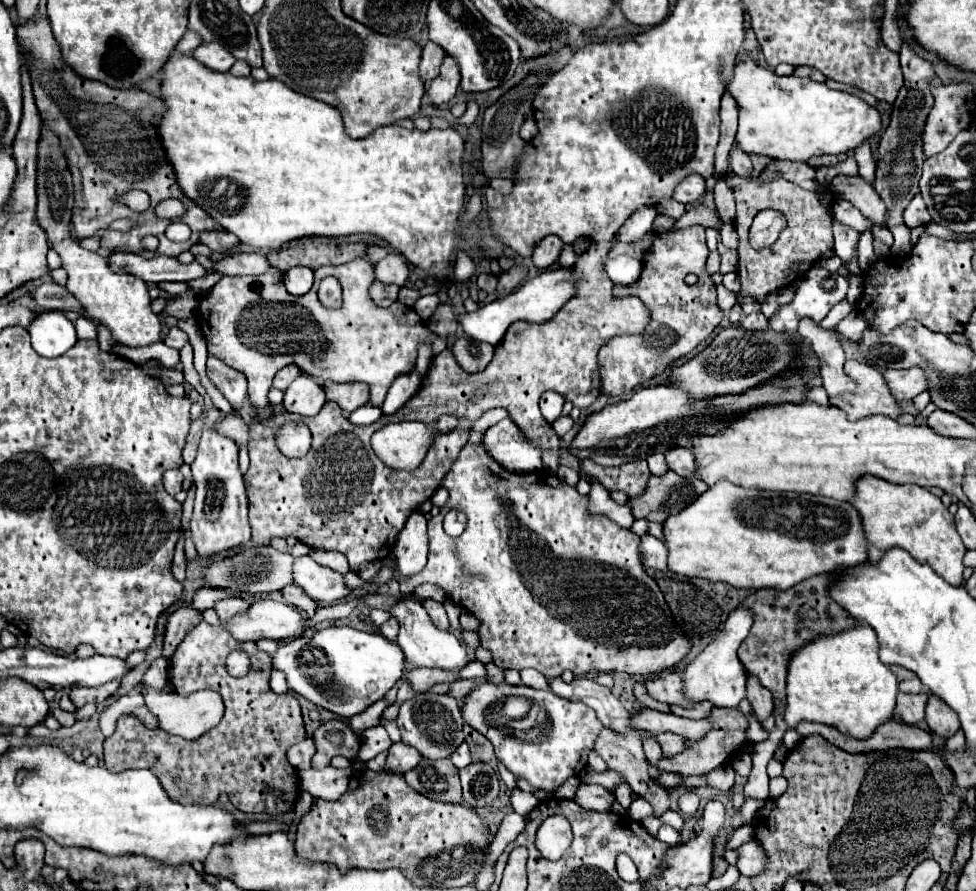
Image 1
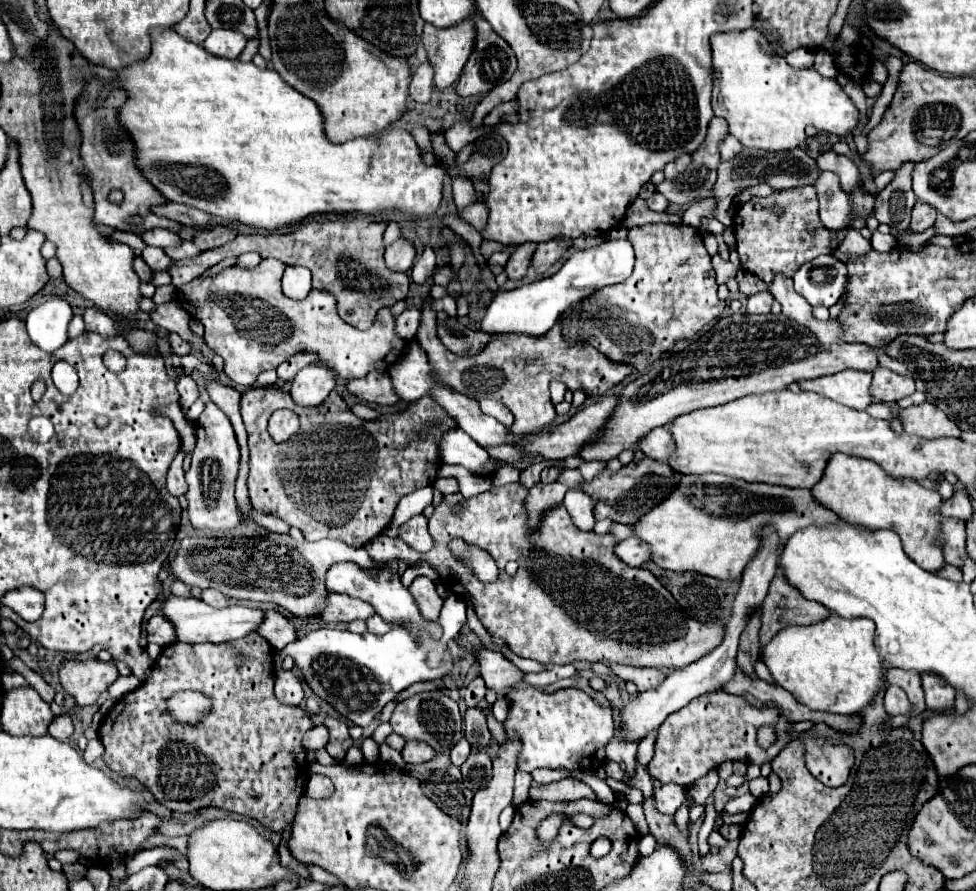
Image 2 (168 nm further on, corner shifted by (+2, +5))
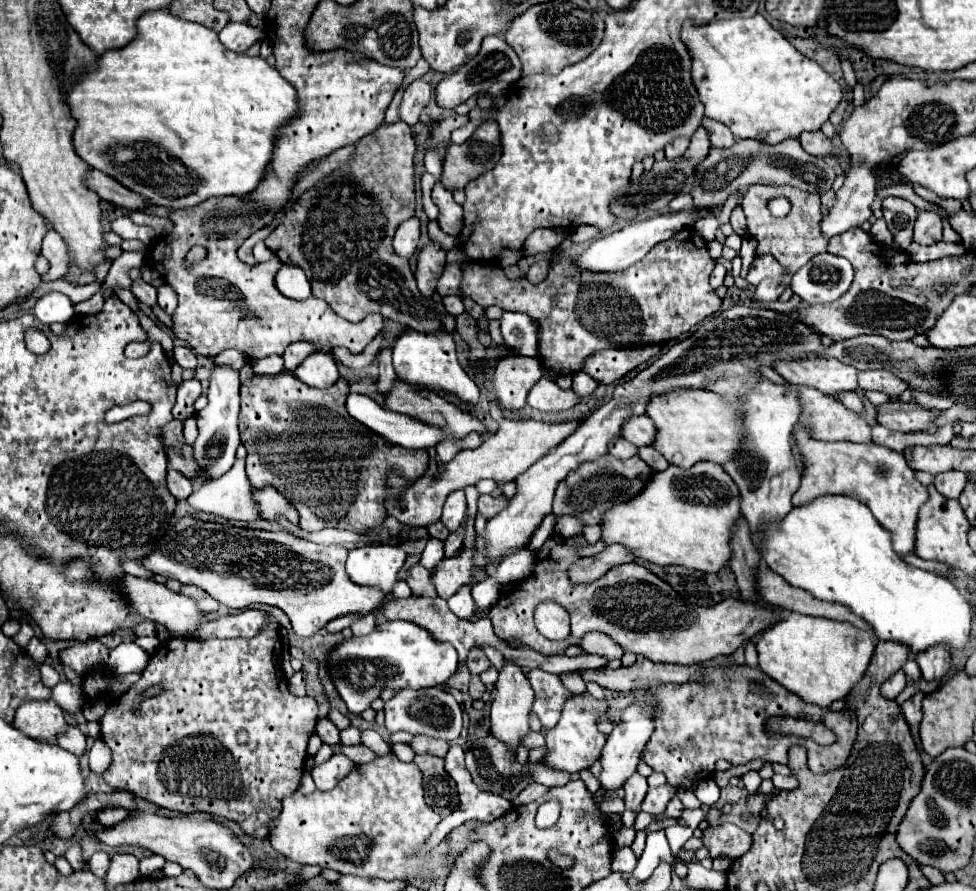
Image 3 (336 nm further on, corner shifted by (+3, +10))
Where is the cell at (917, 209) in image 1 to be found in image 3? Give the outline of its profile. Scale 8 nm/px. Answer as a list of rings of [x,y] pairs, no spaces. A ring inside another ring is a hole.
[[[921,210],[915,220],[913,240],[919,244],[933,244],[941,240],[941,218],[935,212]]]

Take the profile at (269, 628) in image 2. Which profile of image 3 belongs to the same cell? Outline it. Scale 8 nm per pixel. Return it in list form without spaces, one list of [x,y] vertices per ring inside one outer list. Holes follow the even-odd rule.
[[[241,610],[237,614],[229,614],[223,618],[217,618],[209,624],[205,624],[197,638],[207,640],[209,638],[233,638],[233,636],[243,636],[243,638],[251,638],[255,634],[259,634],[259,630],[263,628],[263,624],[267,622],[267,618],[271,618],[269,612],[263,610]]]

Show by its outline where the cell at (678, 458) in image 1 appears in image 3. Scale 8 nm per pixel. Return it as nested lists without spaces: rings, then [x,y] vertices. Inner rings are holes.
[[[633,416],[623,424],[623,438],[635,446],[651,446],[657,428],[649,416]]]

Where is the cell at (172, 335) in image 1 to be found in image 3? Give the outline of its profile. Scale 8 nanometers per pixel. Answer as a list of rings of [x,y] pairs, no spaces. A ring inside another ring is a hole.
[[[175,346],[173,348],[173,358],[179,366],[183,368],[195,368],[197,366],[197,358],[195,358],[195,352],[191,348],[185,348],[185,346]]]

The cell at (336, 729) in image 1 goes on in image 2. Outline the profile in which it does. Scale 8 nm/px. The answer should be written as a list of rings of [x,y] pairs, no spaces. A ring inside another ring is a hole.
[[[326,717],[324,725],[330,731],[330,741],[326,745],[326,751],[330,753],[332,759],[342,761],[346,757],[348,749],[354,745],[354,741],[352,741],[352,737],[348,733],[348,725],[344,721],[340,721],[340,719],[334,719],[334,717]]]

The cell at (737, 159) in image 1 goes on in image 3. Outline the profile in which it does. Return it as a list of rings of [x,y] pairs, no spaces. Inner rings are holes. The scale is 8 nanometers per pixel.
[[[703,118],[703,126],[707,128],[711,144],[715,148],[731,148],[731,144],[735,144],[735,136],[731,134],[731,130],[725,124],[715,122],[711,118]]]

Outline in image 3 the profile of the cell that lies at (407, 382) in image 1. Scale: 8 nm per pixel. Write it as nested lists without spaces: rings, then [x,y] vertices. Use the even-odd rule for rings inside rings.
[[[415,330],[403,332],[393,346],[393,368],[397,372],[397,378],[411,384],[411,386],[423,386],[429,390],[441,390],[449,392],[467,406],[479,404],[479,388],[469,378],[469,374],[461,368],[457,354],[455,354],[455,342],[453,336],[437,332],[437,334],[423,334]]]

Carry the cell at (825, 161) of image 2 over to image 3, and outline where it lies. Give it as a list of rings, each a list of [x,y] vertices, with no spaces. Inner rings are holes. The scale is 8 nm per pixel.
[[[817,130],[817,132],[803,132],[799,136],[799,140],[801,140],[805,152],[809,152],[813,156],[827,158],[827,156],[833,156],[835,154],[835,148],[833,148],[831,140],[821,130]]]

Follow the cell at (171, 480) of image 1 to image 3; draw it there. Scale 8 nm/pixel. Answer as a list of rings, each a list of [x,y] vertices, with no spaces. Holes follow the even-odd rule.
[[[169,470],[167,472],[167,488],[177,500],[185,500],[193,492],[193,480],[183,476],[181,472]]]

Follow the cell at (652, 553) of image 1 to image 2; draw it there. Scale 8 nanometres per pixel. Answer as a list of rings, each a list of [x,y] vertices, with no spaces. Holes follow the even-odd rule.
[[[628,537],[626,541],[620,541],[614,547],[614,555],[630,567],[642,567],[644,563],[650,561],[648,545],[644,545],[644,541],[640,541],[636,537]]]

